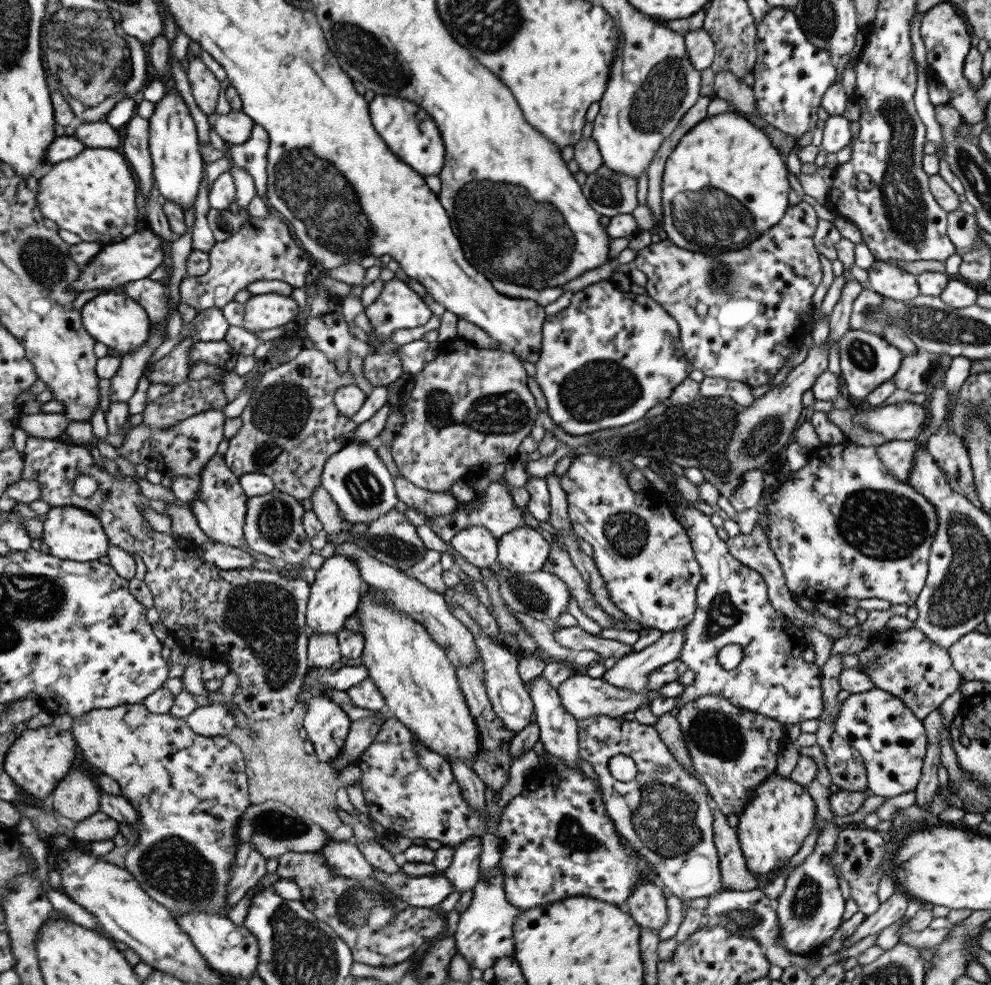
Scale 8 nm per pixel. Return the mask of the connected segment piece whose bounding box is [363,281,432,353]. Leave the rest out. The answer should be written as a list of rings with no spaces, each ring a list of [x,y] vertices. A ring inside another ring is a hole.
[[[392,282],[383,286],[379,296],[376,296],[371,302],[364,308],[364,313],[373,327],[371,332],[367,333],[369,340],[366,344],[373,346],[376,352],[381,352],[382,344],[379,342],[379,338],[390,339],[391,332],[395,330],[403,330],[403,328],[415,328],[423,326],[429,318],[431,318],[431,311],[427,309],[425,305],[415,292],[407,287],[405,283]]]

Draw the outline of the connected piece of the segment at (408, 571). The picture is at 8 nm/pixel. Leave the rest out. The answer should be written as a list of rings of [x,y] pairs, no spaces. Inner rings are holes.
[[[427,549],[421,560],[418,560],[413,566],[400,569],[400,571],[409,578],[414,578],[429,590],[442,595],[446,586],[441,578],[442,569],[439,564],[439,556],[439,551]]]

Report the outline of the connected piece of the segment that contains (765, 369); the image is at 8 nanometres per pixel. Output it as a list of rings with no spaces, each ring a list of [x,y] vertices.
[[[799,201],[795,205],[787,205],[783,216],[770,229],[763,231],[756,239],[747,243],[743,248],[722,253],[703,254],[699,251],[685,250],[675,246],[669,239],[660,240],[657,243],[650,243],[636,252],[633,262],[635,268],[645,274],[647,281],[644,289],[651,300],[663,307],[667,314],[677,323],[679,328],[679,341],[686,363],[692,369],[699,370],[705,377],[723,378],[726,382],[737,381],[751,387],[758,387],[768,384],[769,381],[785,366],[789,356],[803,343],[803,339],[810,333],[814,324],[811,305],[811,296],[815,292],[815,287],[821,280],[821,266],[817,259],[817,251],[812,243],[812,236],[817,224],[817,217],[813,208],[804,201]]]

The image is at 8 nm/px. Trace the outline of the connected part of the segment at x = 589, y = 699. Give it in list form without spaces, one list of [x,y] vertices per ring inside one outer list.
[[[573,674],[566,678],[556,690],[561,706],[577,720],[594,717],[608,716],[609,718],[630,717],[642,704],[650,704],[647,691],[634,693],[633,691],[608,685],[601,677],[591,678],[586,674]]]

